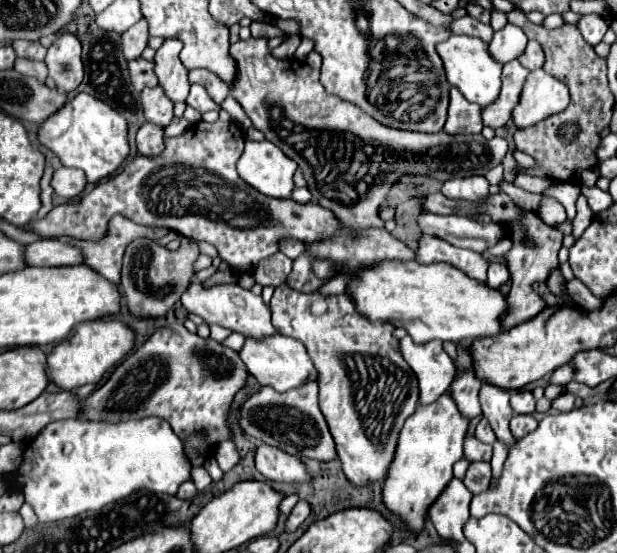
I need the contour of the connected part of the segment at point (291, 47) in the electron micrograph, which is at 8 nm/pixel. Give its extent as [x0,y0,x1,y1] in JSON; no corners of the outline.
[272,35,300,60]

